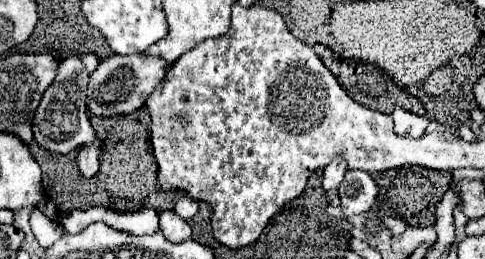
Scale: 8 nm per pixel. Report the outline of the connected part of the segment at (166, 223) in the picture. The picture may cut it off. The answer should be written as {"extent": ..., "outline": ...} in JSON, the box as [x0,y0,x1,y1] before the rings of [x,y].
{"extent":[160,211,192,243],"outline":[[[174,211],[160,213],[160,229],[162,229],[164,237],[172,243],[182,243],[192,237],[190,225],[184,219],[180,219]]]}

